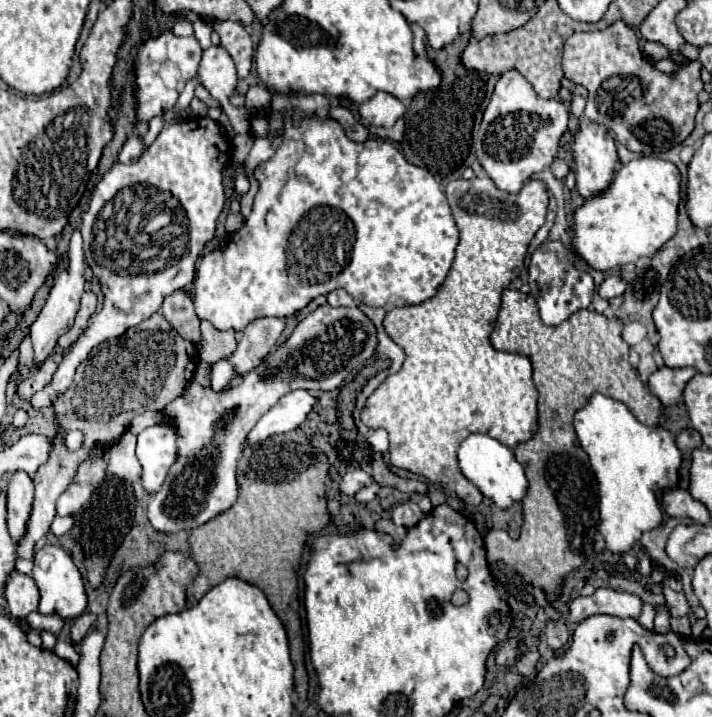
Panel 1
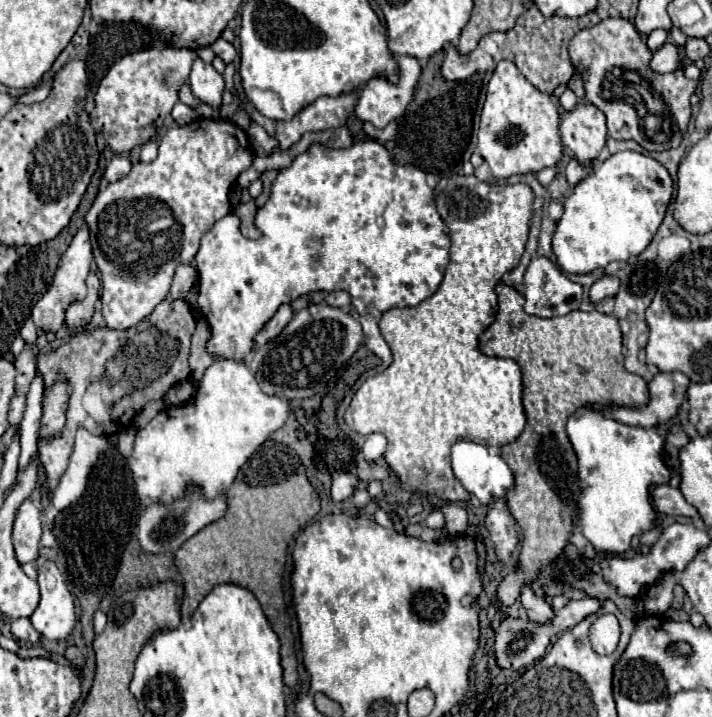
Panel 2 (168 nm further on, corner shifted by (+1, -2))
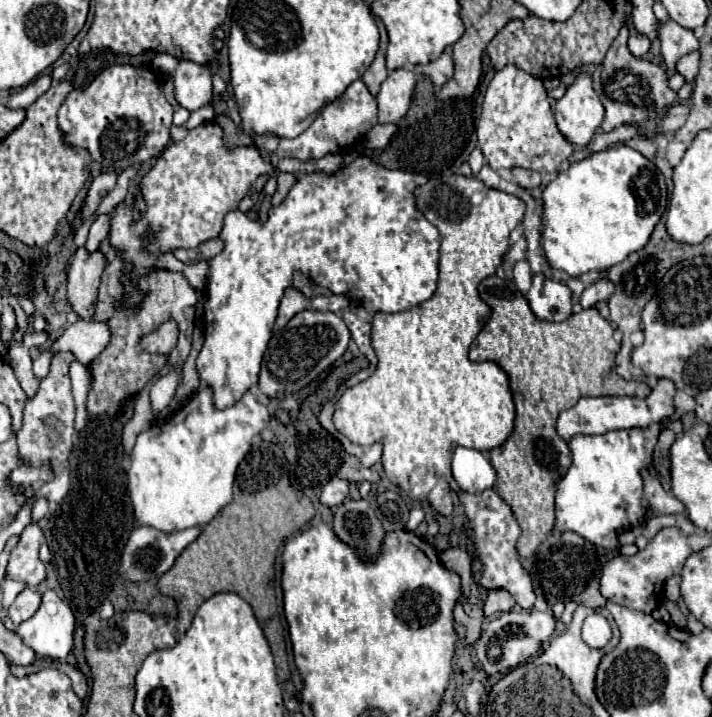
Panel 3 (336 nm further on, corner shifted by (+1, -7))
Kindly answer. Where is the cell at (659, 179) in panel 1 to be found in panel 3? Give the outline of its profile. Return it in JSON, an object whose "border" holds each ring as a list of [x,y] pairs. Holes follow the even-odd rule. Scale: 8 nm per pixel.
{"border":[[[620,145],[590,155],[558,173],[544,189],[542,199],[544,255],[554,269],[580,277],[592,269],[606,271],[630,253],[644,249],[666,211],[668,189],[664,175],[654,163],[638,151]]]}

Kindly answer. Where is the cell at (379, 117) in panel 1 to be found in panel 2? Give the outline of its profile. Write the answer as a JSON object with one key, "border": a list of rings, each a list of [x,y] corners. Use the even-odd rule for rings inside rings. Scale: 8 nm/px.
{"border":[[[398,56],[396,62],[398,62],[398,82],[396,84],[392,84],[384,76],[376,76],[376,78],[368,80],[366,86],[360,92],[360,100],[358,100],[358,106],[356,106],[356,116],[360,120],[372,122],[376,128],[384,128],[388,122],[400,118],[406,112],[406,106],[410,104],[410,100],[414,96],[416,82],[420,78],[420,64],[418,64],[416,58],[412,58],[412,56]]]}

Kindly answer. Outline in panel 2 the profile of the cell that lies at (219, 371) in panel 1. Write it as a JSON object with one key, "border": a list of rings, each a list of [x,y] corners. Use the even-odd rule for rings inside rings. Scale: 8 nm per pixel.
{"border":[[[214,360],[204,372],[204,378],[198,382],[196,394],[188,404],[162,410],[154,420],[138,430],[132,454],[128,456],[128,466],[134,476],[140,504],[172,504],[172,500],[186,496],[190,486],[198,486],[204,500],[214,500],[230,488],[242,464],[252,456],[252,452],[266,440],[270,432],[278,430],[286,422],[286,418],[288,400],[264,394],[244,362]]]}

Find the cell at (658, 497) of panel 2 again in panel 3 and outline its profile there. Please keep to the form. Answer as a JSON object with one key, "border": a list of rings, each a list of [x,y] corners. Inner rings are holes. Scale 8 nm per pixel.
{"border":[[[652,471],[644,473],[644,495],[650,503],[650,507],[660,515],[674,515],[684,513],[684,503],[680,503],[672,493],[666,493],[660,485],[660,481],[654,477]]]}

